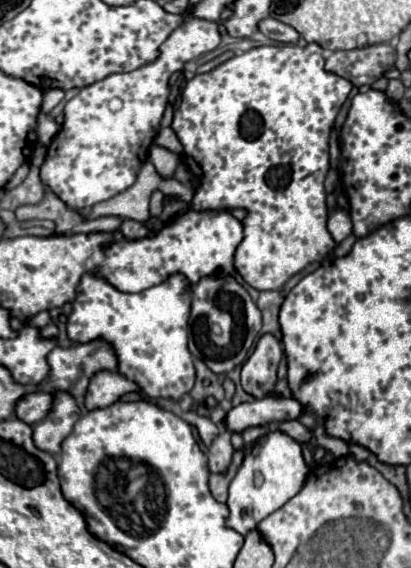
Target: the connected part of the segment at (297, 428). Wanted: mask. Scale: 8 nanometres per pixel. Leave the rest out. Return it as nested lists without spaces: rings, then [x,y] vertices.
[[[291,419],[291,421],[281,421],[281,423],[277,425],[277,429],[283,431],[283,433],[287,433],[289,437],[293,437],[293,439],[297,439],[297,441],[309,441],[309,437],[311,437],[311,433],[309,433],[299,421],[295,421],[295,419]]]

